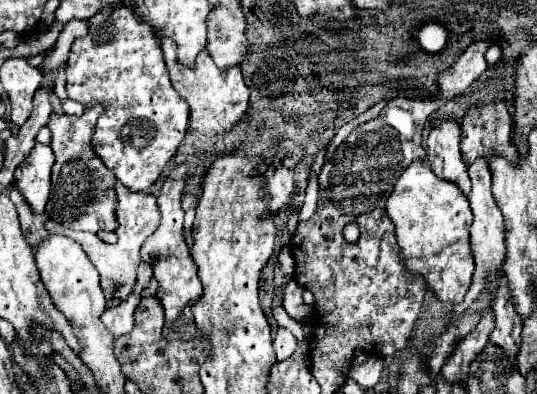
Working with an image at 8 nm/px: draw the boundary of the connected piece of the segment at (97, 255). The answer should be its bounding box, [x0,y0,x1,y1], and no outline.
[46,183,160,307]

